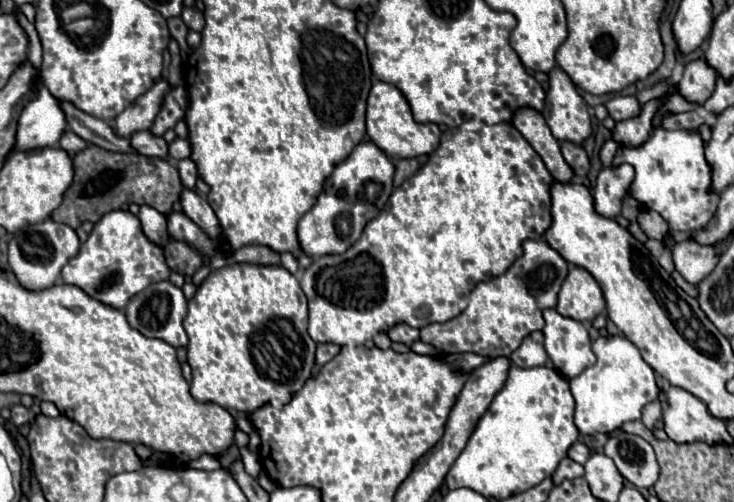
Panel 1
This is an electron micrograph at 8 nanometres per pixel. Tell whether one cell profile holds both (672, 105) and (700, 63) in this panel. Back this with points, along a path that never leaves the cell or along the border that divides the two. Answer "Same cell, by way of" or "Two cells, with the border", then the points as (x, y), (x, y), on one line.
Two cells, with the border (676, 91), (678, 93), (681, 93), (687, 100), (697, 101), (697, 104), (700, 105)

